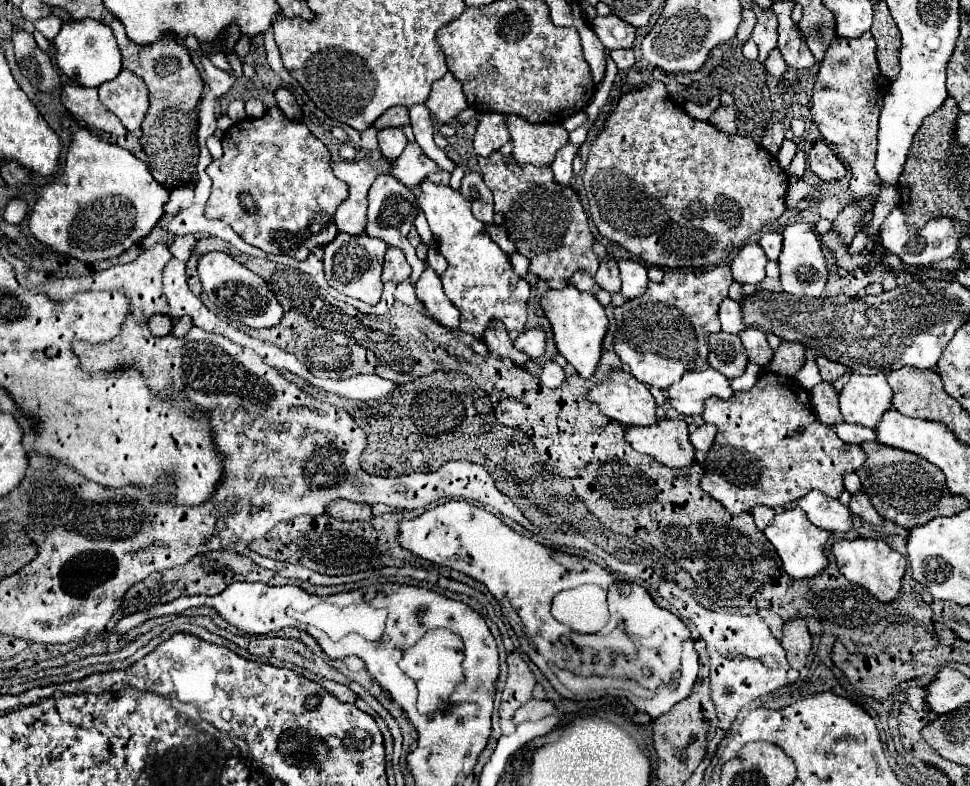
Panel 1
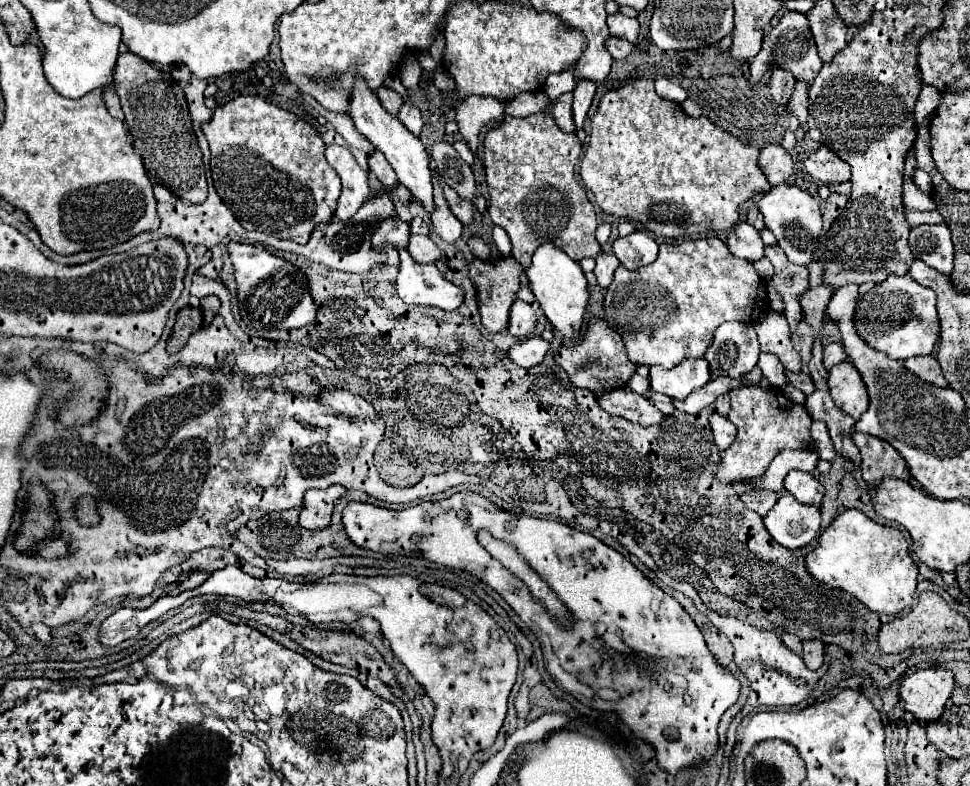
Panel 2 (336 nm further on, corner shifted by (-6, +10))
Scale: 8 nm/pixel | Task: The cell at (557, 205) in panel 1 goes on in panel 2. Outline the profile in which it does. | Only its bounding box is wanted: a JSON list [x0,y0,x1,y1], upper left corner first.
[483,116,601,270]

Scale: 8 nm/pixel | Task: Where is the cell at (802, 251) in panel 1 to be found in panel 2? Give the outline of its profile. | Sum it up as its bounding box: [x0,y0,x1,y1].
[759,182,821,266]

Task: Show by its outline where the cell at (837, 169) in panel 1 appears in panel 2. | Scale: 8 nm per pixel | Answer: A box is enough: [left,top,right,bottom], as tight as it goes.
[805,146,851,184]

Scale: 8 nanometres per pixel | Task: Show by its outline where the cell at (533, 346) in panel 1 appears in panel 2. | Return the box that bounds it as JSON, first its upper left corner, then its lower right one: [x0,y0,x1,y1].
[509,300,537,340]

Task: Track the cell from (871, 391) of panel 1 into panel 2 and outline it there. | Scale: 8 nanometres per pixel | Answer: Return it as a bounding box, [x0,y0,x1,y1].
[829,360,869,420]

